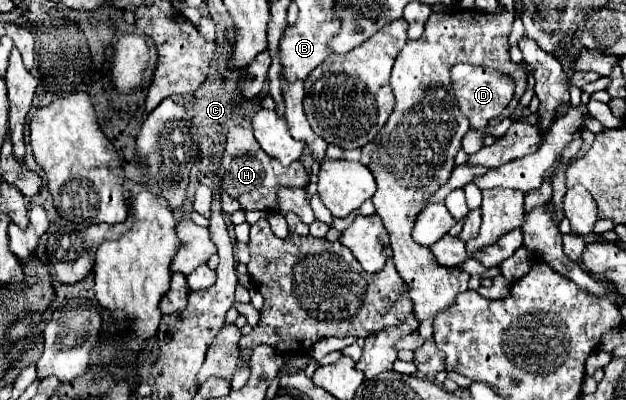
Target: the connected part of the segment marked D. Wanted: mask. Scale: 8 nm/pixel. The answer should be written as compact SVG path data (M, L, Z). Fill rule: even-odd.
M454 65L451 69L452 91L458 99L460 111L468 117L472 129L484 129L489 125L492 117L498 117L502 109L510 103L512 99L512 89L514 89L514 79L490 69L490 67L474 67L474 65Z

